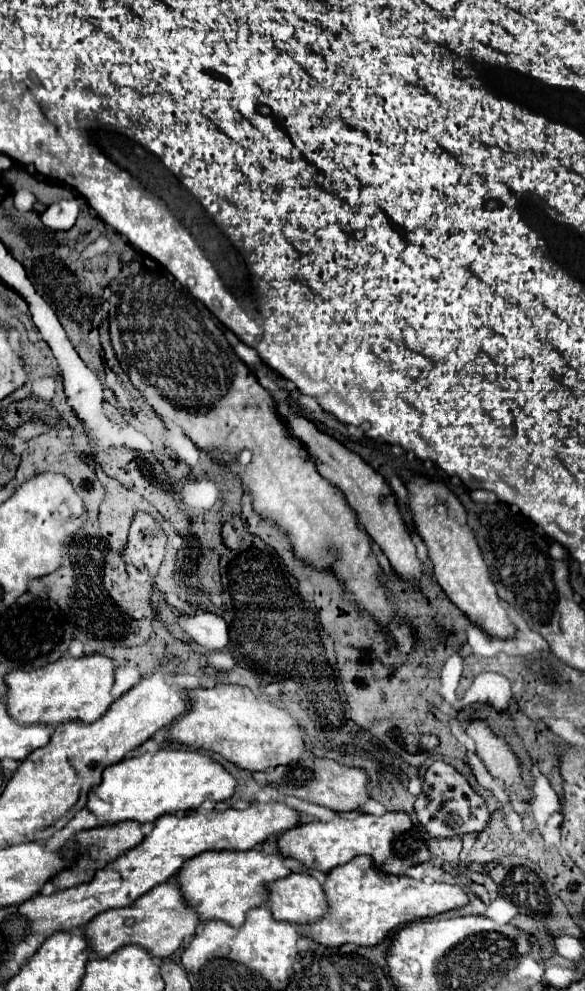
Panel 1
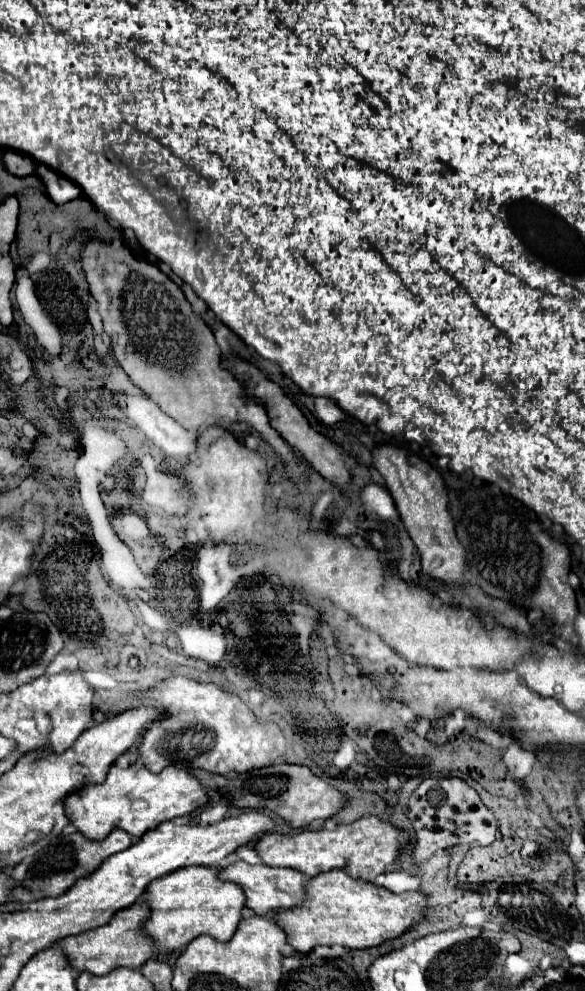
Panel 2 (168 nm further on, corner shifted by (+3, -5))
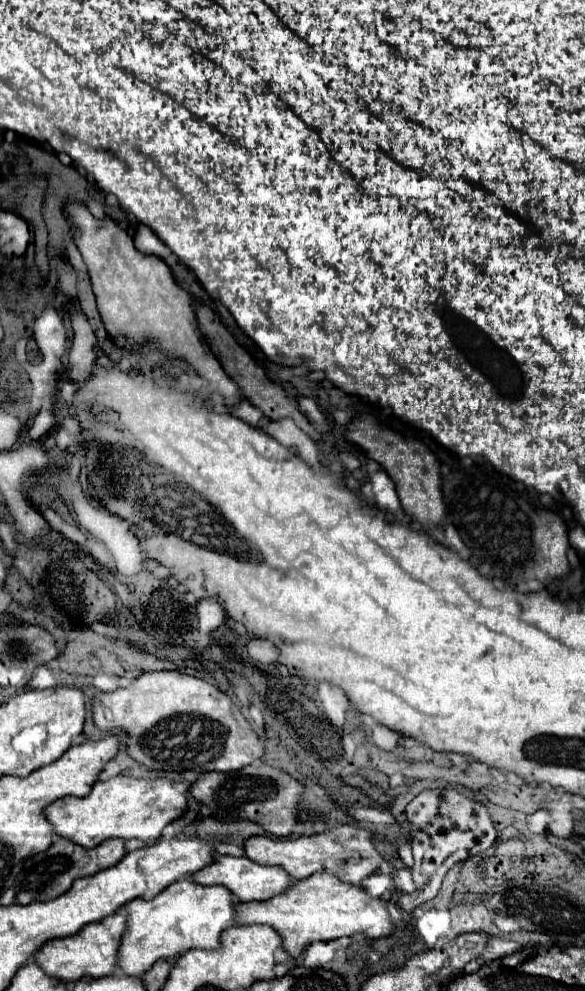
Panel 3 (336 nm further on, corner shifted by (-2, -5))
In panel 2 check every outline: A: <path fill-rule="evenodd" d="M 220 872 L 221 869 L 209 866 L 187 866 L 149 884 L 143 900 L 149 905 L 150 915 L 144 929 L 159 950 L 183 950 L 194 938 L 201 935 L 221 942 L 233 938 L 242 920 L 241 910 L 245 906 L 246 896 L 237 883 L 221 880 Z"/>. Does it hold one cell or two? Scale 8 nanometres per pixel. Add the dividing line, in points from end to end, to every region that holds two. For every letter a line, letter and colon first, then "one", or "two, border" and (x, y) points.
A: one

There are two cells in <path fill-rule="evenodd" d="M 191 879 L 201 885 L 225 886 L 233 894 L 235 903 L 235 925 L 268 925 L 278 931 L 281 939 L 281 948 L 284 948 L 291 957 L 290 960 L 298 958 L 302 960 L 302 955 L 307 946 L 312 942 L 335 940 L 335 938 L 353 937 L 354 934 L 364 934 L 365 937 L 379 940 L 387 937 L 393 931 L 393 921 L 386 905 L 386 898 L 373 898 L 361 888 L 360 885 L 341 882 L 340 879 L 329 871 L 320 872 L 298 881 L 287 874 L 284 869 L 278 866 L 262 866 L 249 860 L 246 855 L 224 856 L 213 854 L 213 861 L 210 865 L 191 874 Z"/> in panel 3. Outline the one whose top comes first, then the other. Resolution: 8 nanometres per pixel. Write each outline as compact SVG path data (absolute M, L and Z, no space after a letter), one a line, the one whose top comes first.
M218 853L213 854L213 861L210 865L191 874L191 879L201 885L225 886L233 894L233 899L236 902L269 901L269 898L285 893L285 890L293 885L293 879L281 867L255 864L246 855L237 857Z
M329 871L320 872L309 876L309 878L305 878L298 881L293 881L293 885L290 885L289 889L285 890L285 893L277 894L277 897L269 898L269 901L255 901L255 902L236 902L235 903L235 918L233 923L235 925L268 925L274 928L274 930L278 931L278 935L280 935L281 939L281 948L284 948L286 952L288 952L291 957L290 960L294 961L294 958L298 958L296 961L302 960L302 955L304 950L306 950L307 946L310 946L312 942L323 941L327 942L327 940L335 940L335 938L343 938L343 937L353 937L354 934L364 934L365 937L379 940L380 938L387 937L393 931L395 931L395 927L393 926L393 921L390 912L388 912L388 908L386 905L386 898L373 898L367 892L361 888L360 885L352 885L350 883L341 882L340 879L335 876L333 873L329 873Z

